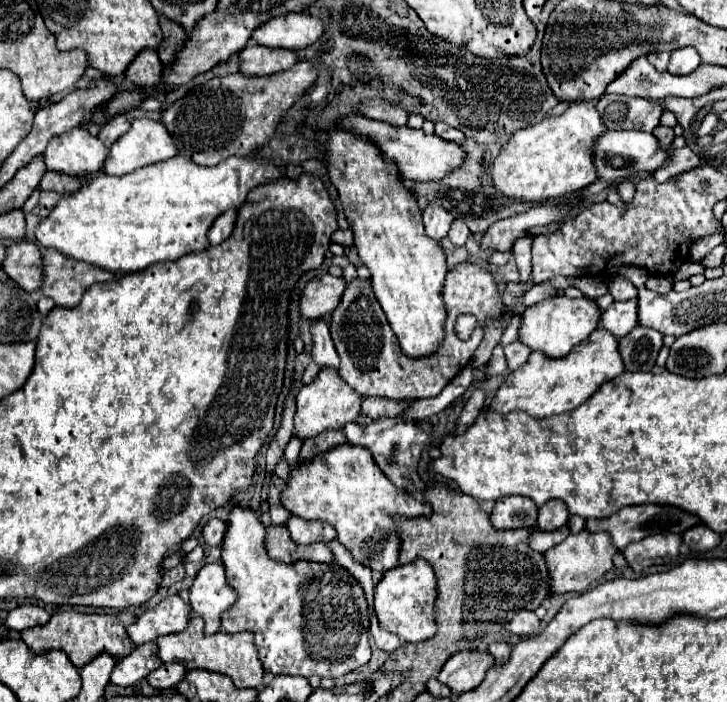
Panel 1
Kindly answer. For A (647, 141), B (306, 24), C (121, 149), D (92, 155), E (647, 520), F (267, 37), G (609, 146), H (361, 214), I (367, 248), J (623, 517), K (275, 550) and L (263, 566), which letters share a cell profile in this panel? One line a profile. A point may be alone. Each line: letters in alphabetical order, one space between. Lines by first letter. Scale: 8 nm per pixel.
A G
B F
C
D
E J
H I
K
L

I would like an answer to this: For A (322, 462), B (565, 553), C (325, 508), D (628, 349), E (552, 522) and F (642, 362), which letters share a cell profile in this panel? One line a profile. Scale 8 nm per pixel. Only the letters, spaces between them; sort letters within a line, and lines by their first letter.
A C
B
D F
E

